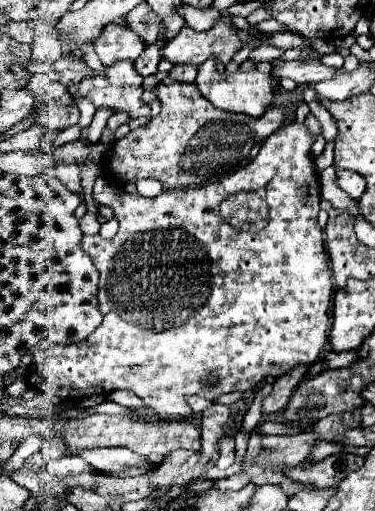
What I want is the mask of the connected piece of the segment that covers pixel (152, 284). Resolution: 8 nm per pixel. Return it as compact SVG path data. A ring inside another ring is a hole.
M289 122L283 128L279 128L275 134L271 134L267 140L263 140L259 152L249 160L247 166L235 170L233 174L225 176L219 182L211 182L199 188L175 188L175 190L163 190L159 196L153 198L145 198L139 192L135 194L127 194L121 192L117 194L113 188L113 182L109 182L103 174L97 176L95 184L93 184L93 198L97 204L107 204L113 208L115 220L119 222L119 230L113 238L105 240L101 236L83 236L83 250L91 256L95 268L99 270L99 308L103 314L103 324L87 338L81 340L77 344L71 344L71 348L67 348L63 354L55 354L55 350L43 350L43 340L39 344L35 344L33 352L33 368L35 362L43 362L43 388L37 388L37 384L33 384L31 378L31 366L27 370L27 382L33 390L43 392L43 394L53 394L53 396L61 396L65 400L75 400L75 398L87 398L93 394L109 394L113 390L125 388L135 392L147 408L151 408L153 412L157 412L161 418L165 420L181 420L181 418L189 418L193 414L191 406L187 404L187 396L203 396L205 400L215 402L221 394L227 392L235 392L235 390L251 390L257 388L267 376L279 378L287 372L291 372L297 366L309 366L313 364L325 342L327 342L327 334L329 334L329 310L331 310L331 296L333 296L333 278L331 278L331 270L329 270L329 260L326 256L324 233L317 222L317 214L319 214L319 178L317 172L313 168L313 158L311 158L311 146L313 146L313 138L309 136L305 124L297 124L297 122ZM255 192L259 194L259 198L263 198L263 202L267 204L265 210L257 210L257 206L249 206L247 202L247 194ZM227 200L235 200L229 204L229 212L227 216L231 220L225 220L225 208L227 208ZM205 374L217 374L219 376L219 384L215 388L207 388L203 384L199 384L201 376Z

